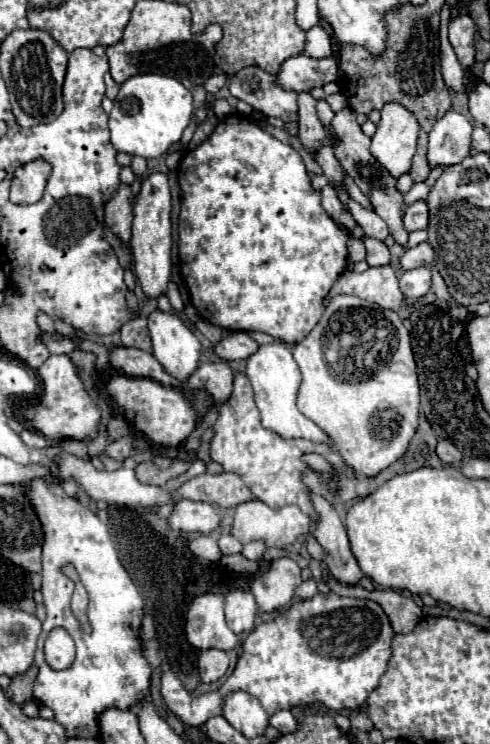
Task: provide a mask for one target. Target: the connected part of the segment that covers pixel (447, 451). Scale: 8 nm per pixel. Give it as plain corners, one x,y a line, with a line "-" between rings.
440,440
440,442
438,442
436,454
438,454
440,460
446,462
446,464
458,464
458,462
464,460
464,454
462,454
452,442
448,442
448,440

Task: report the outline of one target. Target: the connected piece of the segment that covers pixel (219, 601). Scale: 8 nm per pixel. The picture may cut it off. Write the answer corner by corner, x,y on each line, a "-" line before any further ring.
202,594
192,600
186,616
186,638
198,650
218,648
228,652
236,648
238,636
224,620
224,596

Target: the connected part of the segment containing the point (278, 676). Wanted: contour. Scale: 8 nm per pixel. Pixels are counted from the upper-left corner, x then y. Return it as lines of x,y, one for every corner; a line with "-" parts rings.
320,592
310,600
294,602
288,612
254,628
242,644
242,656
232,676
218,692
190,696
164,658
160,694
170,712
188,728
202,728
208,718
222,714
222,698
234,690
244,690
258,698
268,714
312,702
322,702
330,710
354,710
378,686
390,660
392,638
394,630
380,604

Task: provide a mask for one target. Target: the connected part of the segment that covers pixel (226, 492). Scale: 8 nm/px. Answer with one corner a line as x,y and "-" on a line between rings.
204,472
204,474
188,480
176,494
180,498
208,502
208,504
216,504
220,508
234,508
238,504
254,500
252,492
244,486
240,476
230,474
230,472
224,472
218,476

